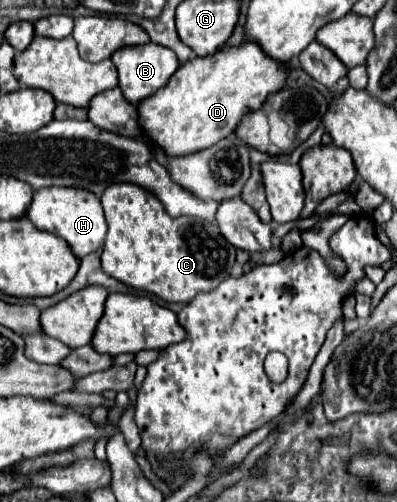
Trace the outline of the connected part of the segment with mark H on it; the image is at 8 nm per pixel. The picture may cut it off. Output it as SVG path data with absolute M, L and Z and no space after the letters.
M40 188L34 192L34 200L26 216L28 220L32 220L32 224L36 224L36 228L44 228L62 236L70 244L76 258L84 258L86 254L100 250L106 238L106 218L100 198L92 192L86 192L84 188Z

